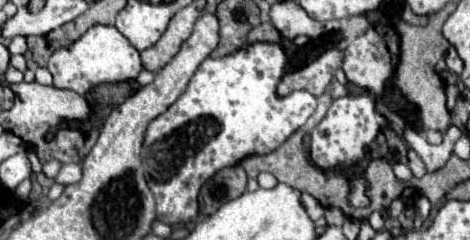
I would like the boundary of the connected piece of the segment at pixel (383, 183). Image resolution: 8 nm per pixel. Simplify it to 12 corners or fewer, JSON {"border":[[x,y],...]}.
{"border":[[384,157],[372,159],[362,173],[368,179],[370,205],[350,215],[368,219],[374,211],[386,211],[400,197],[396,181]]}

